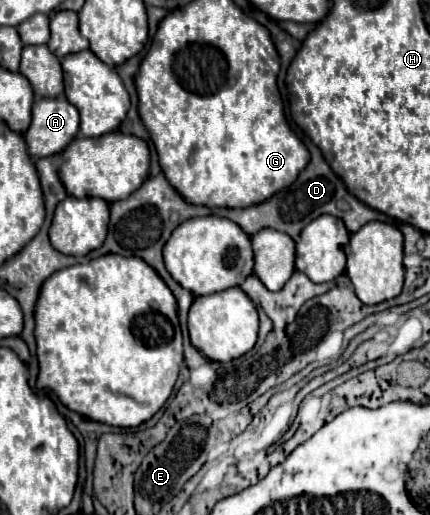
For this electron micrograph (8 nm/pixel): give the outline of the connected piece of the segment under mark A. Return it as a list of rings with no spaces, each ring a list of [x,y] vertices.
[[[64,97],[38,99],[32,107],[32,123],[24,133],[32,157],[60,153],[78,135],[78,109]]]

